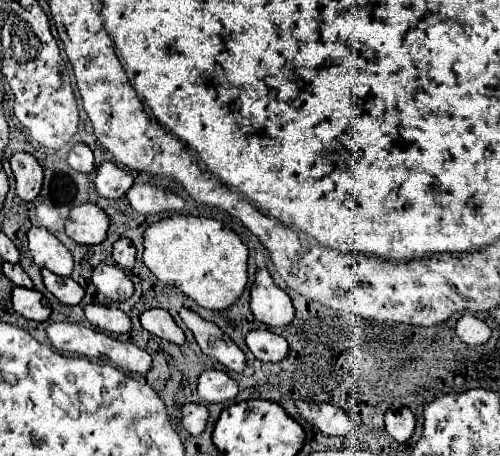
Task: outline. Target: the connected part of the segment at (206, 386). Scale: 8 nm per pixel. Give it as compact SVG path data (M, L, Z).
M203 371L199 375L199 397L207 403L223 403L233 401L237 397L237 383L223 371Z

